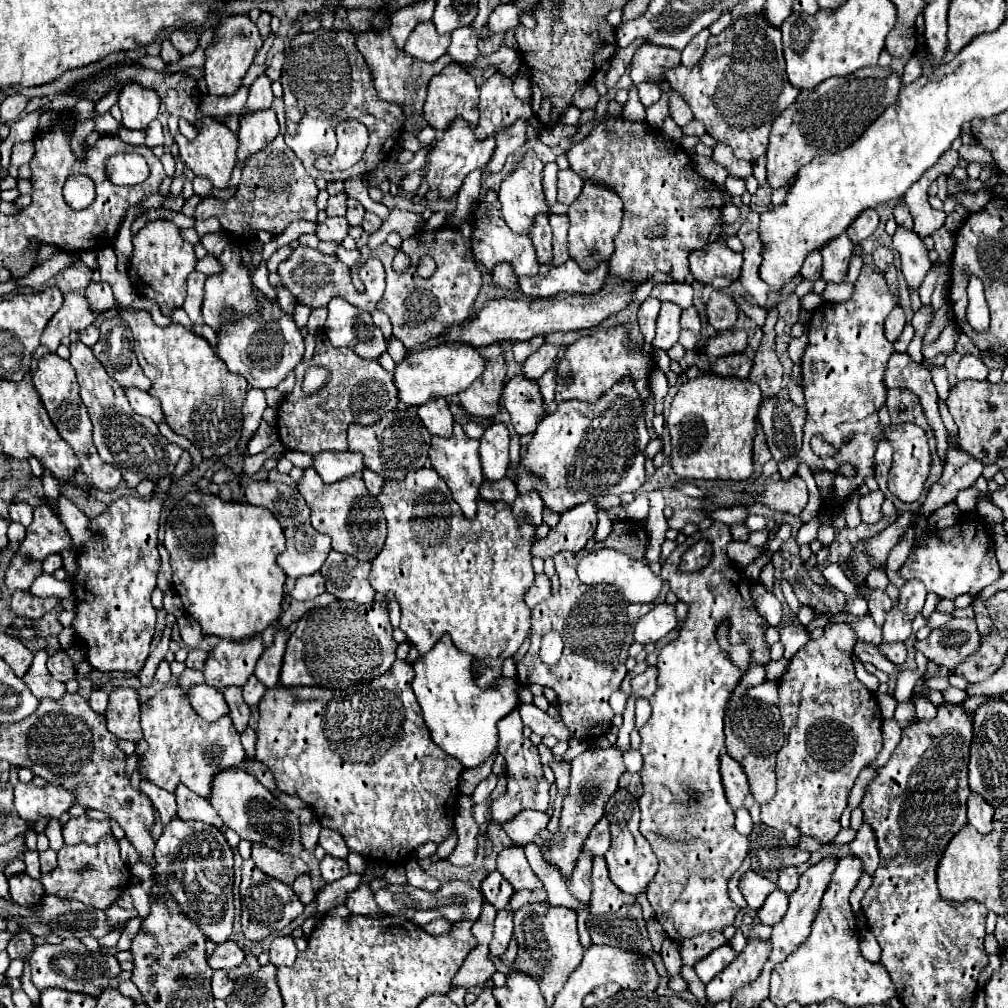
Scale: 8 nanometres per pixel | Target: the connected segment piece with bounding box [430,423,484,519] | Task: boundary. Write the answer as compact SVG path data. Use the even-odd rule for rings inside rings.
M454 423L454 435L448 439L442 437L432 437L432 445L430 445L430 461L432 467L436 469L436 473L448 483L456 503L460 505L460 509L464 511L464 515L468 519L472 519L476 515L476 499L478 499L478 489L480 483L484 481L484 473L482 473L482 463L480 463L480 453L478 453L478 441L470 439L464 431L462 425Z

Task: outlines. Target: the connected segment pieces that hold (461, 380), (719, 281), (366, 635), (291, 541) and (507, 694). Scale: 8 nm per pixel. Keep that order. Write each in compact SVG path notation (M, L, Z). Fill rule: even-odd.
M442 343L438 347L426 347L422 351L412 351L404 363L394 371L394 381L400 391L400 401L406 405L424 405L434 397L452 397L470 387L474 379L482 375L486 359L472 345L462 343Z
M710 243L690 253L690 271L702 285L726 289L740 277L742 255L734 253L726 243Z
M334 601L328 607L310 609L298 621L298 629L288 639L280 683L284 687L308 685L308 687L324 687L324 689L348 689L358 683L366 683L384 675L392 667L394 659L396 659L396 643L392 639L392 625L388 619L386 603L374 601L370 605L360 605L354 601Z
M310 523L290 527L286 533L286 551L278 557L278 565L292 579L314 575L330 553L328 535L318 533Z
M444 635L440 643L432 647L432 651L428 651L422 659L414 663L416 677L412 683L416 699L424 713L426 727L430 729L432 741L442 751L458 759L466 769L480 765L492 755L498 743L496 723L504 715L508 715L518 703L516 697L518 679L502 677L496 681L494 689L480 691L480 687L474 681L472 663L474 657L458 651L454 643L448 639L448 635Z

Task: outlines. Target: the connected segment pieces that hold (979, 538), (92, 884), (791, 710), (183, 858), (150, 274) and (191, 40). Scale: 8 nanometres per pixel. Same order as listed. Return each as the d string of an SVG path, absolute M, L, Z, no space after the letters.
M962 517L954 527L948 529L932 529L930 535L926 537L926 545L924 547L916 547L912 549L906 565L902 567L900 575L904 579L920 579L928 591L936 593L938 599L956 599L958 595L978 595L984 587L992 585L994 581L1000 579L1002 571L998 567L996 555L994 555L994 545L992 545L992 537L988 537L988 529L984 525L984 521L980 519L966 519Z
M106 835L104 839L100 839L100 843L94 845L88 843L64 845L58 851L58 867L52 873L42 875L40 881L44 885L46 895L78 899L86 905L108 909L112 903L116 903L120 893L126 889L130 881L130 871L128 865L120 859L118 839L114 835Z
M830 623L830 625L824 627L824 637L820 637L820 639L810 639L804 647L800 647L800 651L790 659L790 665L788 665L786 673L784 673L784 675L780 677L780 681L778 681L778 709L780 709L780 713L782 713L784 733L788 735L788 739L786 739L784 747L778 751L778 765L776 765L778 793L776 793L776 797L772 799L772 803L768 803L768 805L762 807L762 821L764 821L768 827L778 829L778 831L784 835L784 839L786 839L786 843L788 843L790 847L798 847L802 835L814 837L814 839L818 839L818 841L822 841L822 843L828 843L828 841L832 841L832 839L838 835L838 831L840 831L840 815L842 815L842 811L846 809L846 801L848 801L848 795L850 795L850 791L852 791L852 787L854 787L856 777L860 775L860 771L862 771L868 763L872 763L872 761L878 757L878 753L880 753L880 749L882 749L882 731L880 731L880 727L882 727L882 713L880 713L876 695L870 693L870 691L856 679L856 675L854 675L854 665L852 665L852 659L850 659L850 653L852 653L852 649L854 649L854 643L856 643L856 633L854 633L854 627L852 627L852 625L848 625L848 623Z
M174 817L156 843L154 861L156 867L150 895L160 895L162 891L154 885L166 883L168 895L172 895L192 923L198 923L210 941L228 941L234 923L234 853L226 843L224 831L198 821L182 821L180 817Z
M154 221L142 227L134 235L134 255L130 259L130 281L140 297L150 297L160 305L164 315L182 307L186 297L186 277L196 267L196 253L190 243L180 237L178 227L172 221Z
M174 31L170 41L180 51L180 55L190 55L198 47L198 35L194 31Z

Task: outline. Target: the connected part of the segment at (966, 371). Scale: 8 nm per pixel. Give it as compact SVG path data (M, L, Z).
M964 355L960 365L958 365L958 379L964 381L964 379L974 379L974 381L986 381L988 377L988 367L982 363L982 359L974 357L974 355Z

